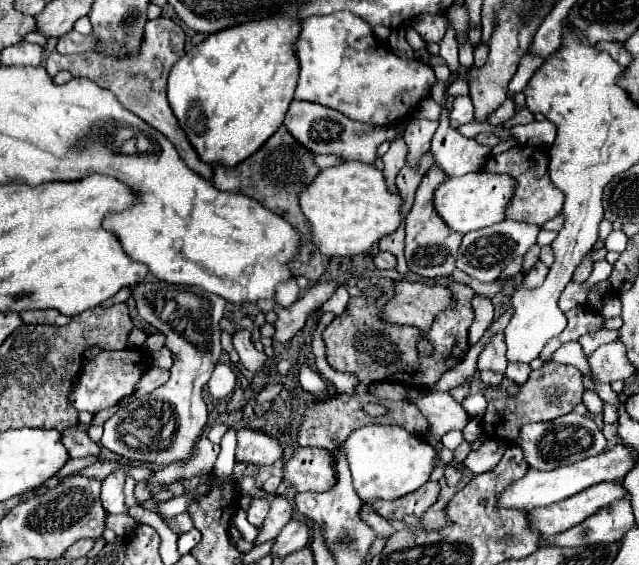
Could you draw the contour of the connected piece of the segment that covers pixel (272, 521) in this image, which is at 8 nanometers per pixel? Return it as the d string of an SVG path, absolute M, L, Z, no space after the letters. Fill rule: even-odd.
M272 495L270 499L266 497L266 501L270 503L270 513L264 521L264 527L258 533L256 545L268 539L274 539L282 531L282 527L292 519L292 513L294 513L294 505L286 495Z

